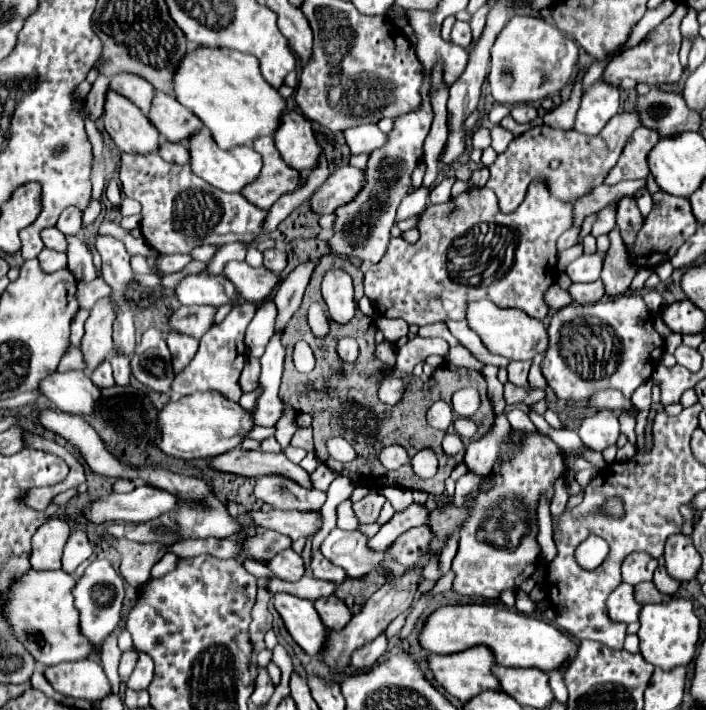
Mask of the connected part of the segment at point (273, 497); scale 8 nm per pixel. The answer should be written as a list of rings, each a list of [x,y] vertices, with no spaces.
[[[282,476],[256,480],[254,496],[278,510],[320,510],[326,502],[326,492],[298,488],[298,484]]]

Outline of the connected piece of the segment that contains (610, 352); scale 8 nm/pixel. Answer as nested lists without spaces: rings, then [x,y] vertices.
[[[622,294],[618,298],[596,302],[596,304],[570,304],[556,310],[548,324],[548,338],[550,346],[542,360],[542,374],[554,394],[562,400],[570,402],[586,402],[586,396],[596,392],[598,388],[616,388],[626,398],[632,392],[652,378],[656,366],[664,354],[664,338],[656,332],[652,324],[652,314],[646,308],[640,294]]]

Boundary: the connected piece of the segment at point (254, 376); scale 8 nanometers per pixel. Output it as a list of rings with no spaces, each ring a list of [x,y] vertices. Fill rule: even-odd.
[[[249,357],[239,378],[239,384],[243,393],[249,393],[257,387],[260,373],[261,366],[259,359]]]

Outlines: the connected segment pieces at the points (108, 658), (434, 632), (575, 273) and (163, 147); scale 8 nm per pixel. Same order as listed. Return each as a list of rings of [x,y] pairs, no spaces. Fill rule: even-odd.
[[[124,622],[118,626],[118,630],[114,630],[106,640],[104,640],[104,644],[100,646],[100,658],[102,658],[102,666],[104,666],[104,672],[106,672],[106,676],[108,676],[108,680],[110,680],[110,684],[112,684],[112,690],[114,692],[118,692],[118,688],[120,688],[120,680],[118,680],[118,660],[120,660],[120,648],[118,648],[118,644],[116,644],[116,640],[118,640],[118,636],[120,636],[120,632],[124,630]]]
[[[458,604],[434,610],[418,634],[418,644],[432,654],[454,654],[470,646],[484,644],[492,650],[494,660],[502,666],[540,668],[544,672],[562,668],[574,658],[576,644],[550,622],[536,616],[510,612],[498,604]]]
[[[582,254],[572,264],[568,264],[566,274],[572,282],[594,282],[600,278],[602,270],[602,256],[596,254]]]
[[[166,140],[160,142],[158,156],[168,162],[178,162],[178,164],[186,164],[190,158],[186,156],[186,146],[182,142],[166,142]]]

